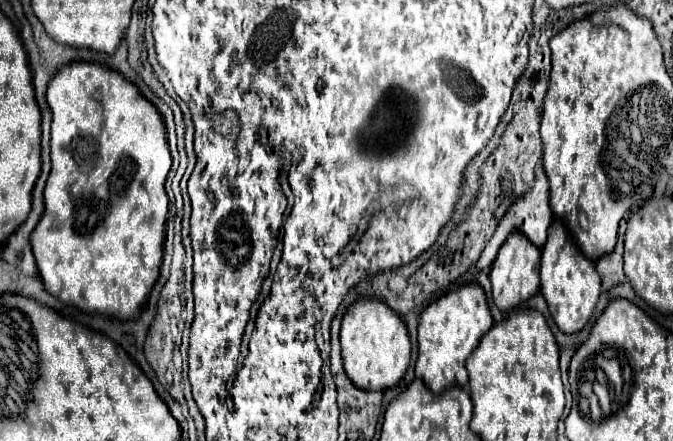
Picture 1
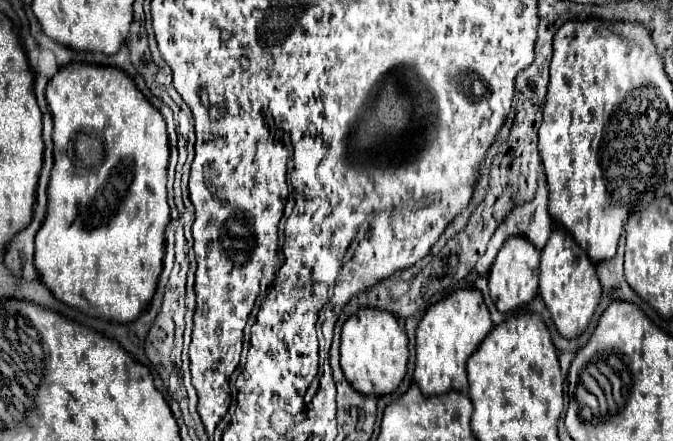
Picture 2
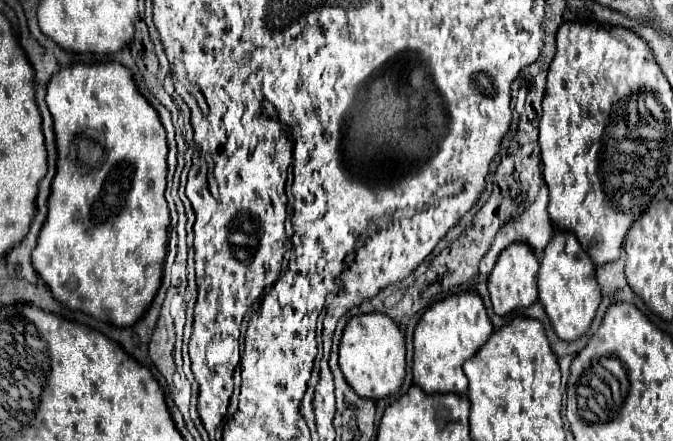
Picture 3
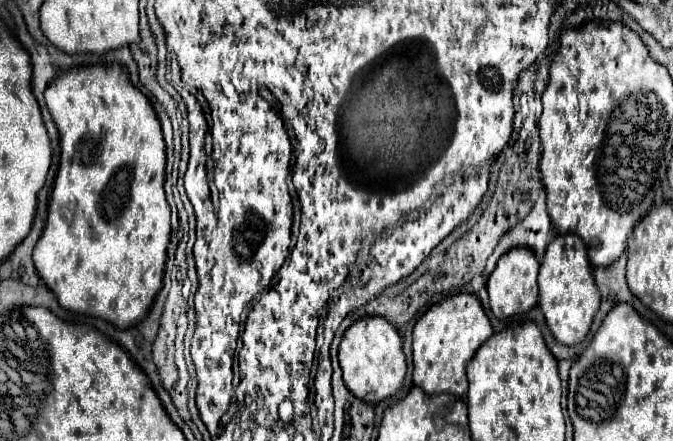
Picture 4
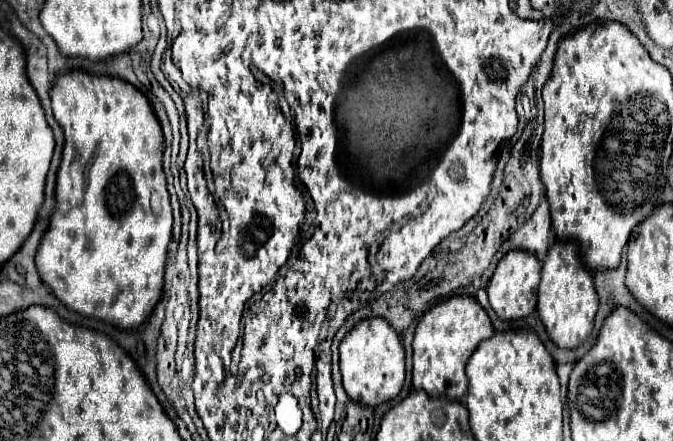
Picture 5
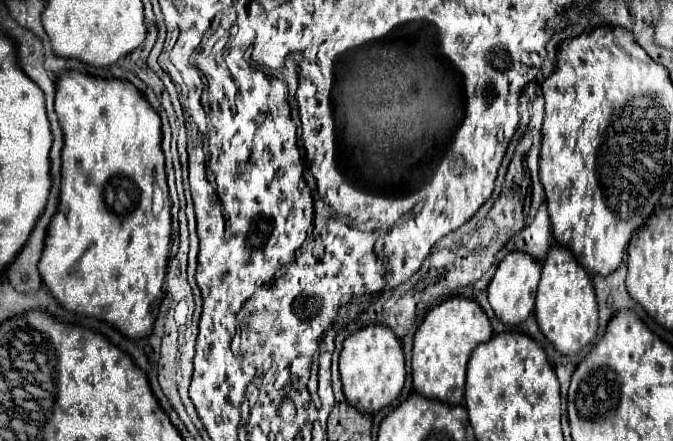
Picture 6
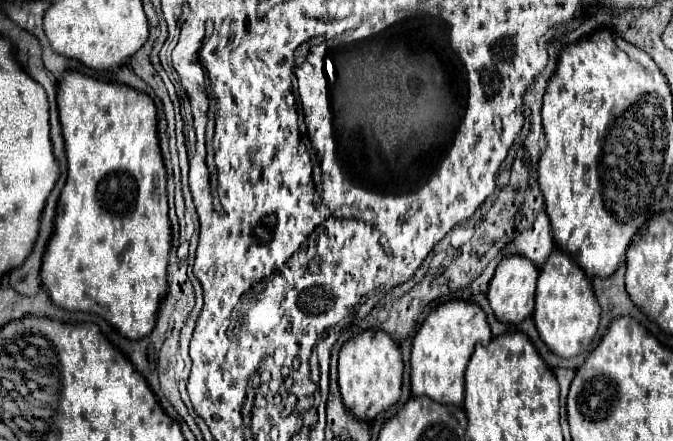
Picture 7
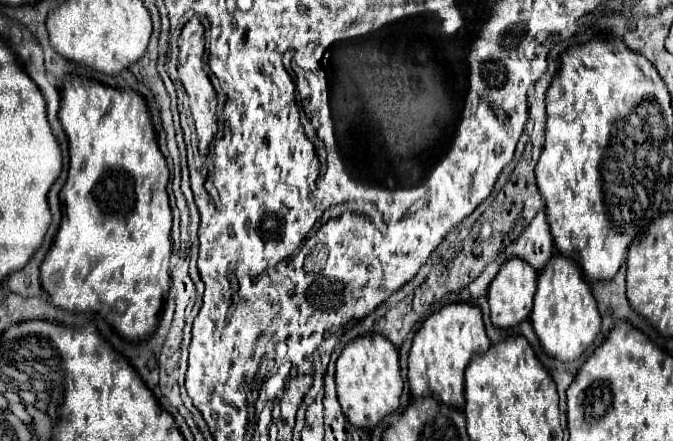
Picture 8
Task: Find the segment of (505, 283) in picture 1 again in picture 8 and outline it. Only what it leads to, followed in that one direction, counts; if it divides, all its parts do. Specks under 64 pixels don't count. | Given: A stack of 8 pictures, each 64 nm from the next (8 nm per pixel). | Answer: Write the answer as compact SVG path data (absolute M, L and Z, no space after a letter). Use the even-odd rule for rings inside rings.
M508 260L488 290L490 320L496 328L512 328L532 312L538 274L524 260Z

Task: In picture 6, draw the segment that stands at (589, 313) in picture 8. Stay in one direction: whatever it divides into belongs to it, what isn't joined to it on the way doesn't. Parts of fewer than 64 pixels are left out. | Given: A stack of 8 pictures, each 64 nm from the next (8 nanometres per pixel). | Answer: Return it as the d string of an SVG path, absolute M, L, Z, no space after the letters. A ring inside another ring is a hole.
M552 246L550 256L546 256L542 264L542 278L536 292L536 308L534 308L538 326L542 334L552 342L552 346L566 356L580 352L586 344L592 342L598 330L598 302L594 294L594 286L590 276L574 256L570 256L568 248Z

